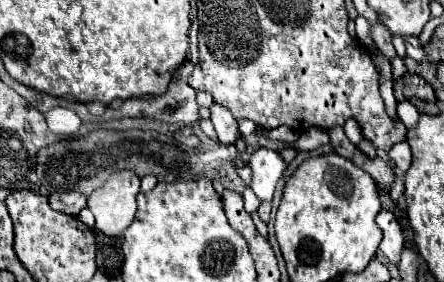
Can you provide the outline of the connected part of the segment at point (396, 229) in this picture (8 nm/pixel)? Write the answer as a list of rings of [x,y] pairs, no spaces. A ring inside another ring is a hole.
[[[381,210],[375,218],[375,222],[379,224],[379,228],[383,230],[383,240],[381,240],[381,252],[389,258],[391,264],[399,264],[401,254],[403,254],[403,232],[399,222],[395,220],[395,216],[389,210]]]

